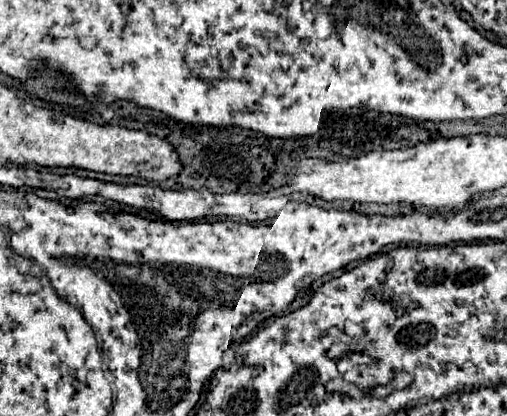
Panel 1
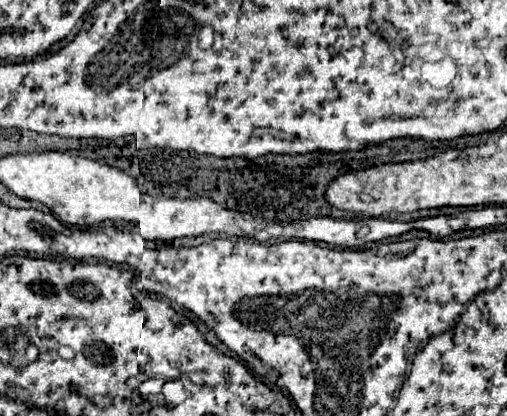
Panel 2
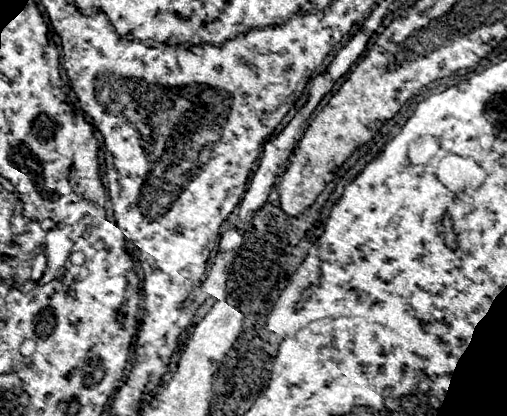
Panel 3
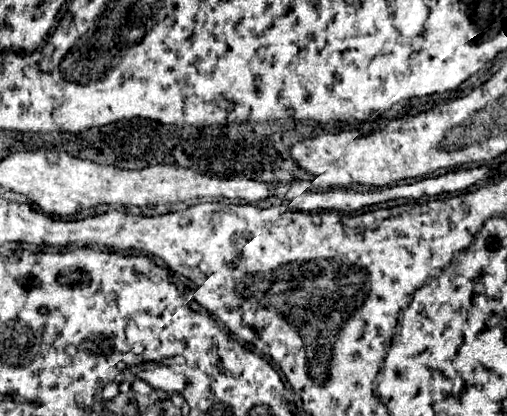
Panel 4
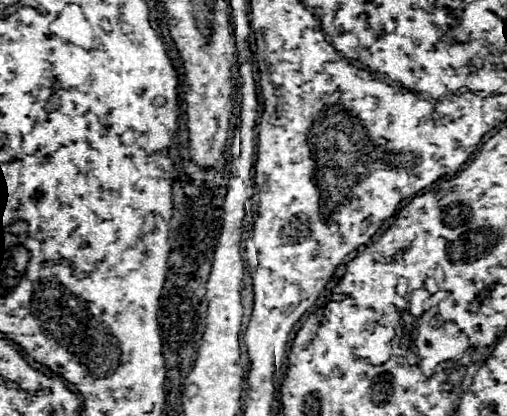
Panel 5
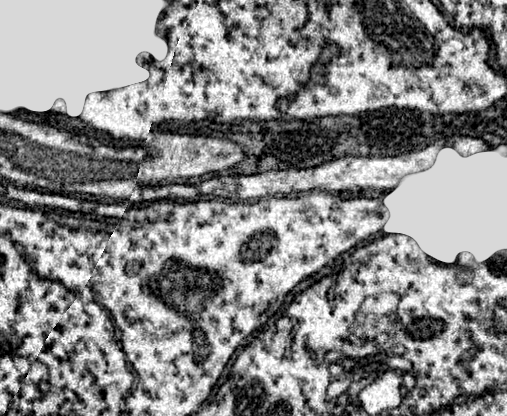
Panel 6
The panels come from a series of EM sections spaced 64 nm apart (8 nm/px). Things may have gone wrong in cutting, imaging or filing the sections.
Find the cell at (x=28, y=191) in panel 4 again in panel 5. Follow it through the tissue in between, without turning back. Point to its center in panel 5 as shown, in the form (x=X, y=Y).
(x=218, y=373)

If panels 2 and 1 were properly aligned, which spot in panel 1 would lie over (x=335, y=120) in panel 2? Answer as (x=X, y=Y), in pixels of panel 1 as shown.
(x=186, y=94)

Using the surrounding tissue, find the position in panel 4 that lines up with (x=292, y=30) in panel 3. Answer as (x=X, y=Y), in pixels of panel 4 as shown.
(x=456, y=237)

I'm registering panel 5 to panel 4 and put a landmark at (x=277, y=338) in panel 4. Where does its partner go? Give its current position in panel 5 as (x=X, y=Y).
(x=379, y=194)

